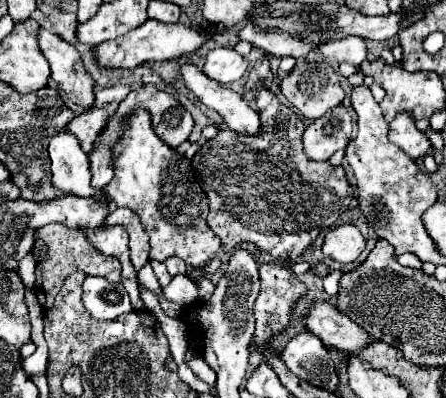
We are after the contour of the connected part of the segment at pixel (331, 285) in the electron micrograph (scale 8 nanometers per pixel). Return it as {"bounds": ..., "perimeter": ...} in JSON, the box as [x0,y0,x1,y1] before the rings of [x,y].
{"bounds":[323,272,343,296],"perimeter":[[[331,272],[327,278],[323,278],[323,288],[329,296],[337,296],[337,284],[339,284],[339,278],[341,278],[343,272]]]}

